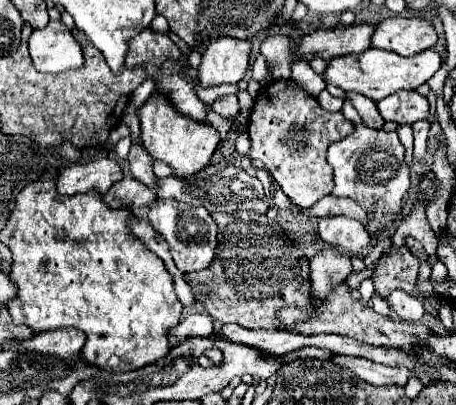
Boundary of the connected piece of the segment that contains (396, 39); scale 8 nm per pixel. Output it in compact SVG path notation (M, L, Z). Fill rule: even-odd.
M392 16L376 24L370 46L390 50L400 56L414 56L432 48L436 40L438 36L430 20L414 16Z

